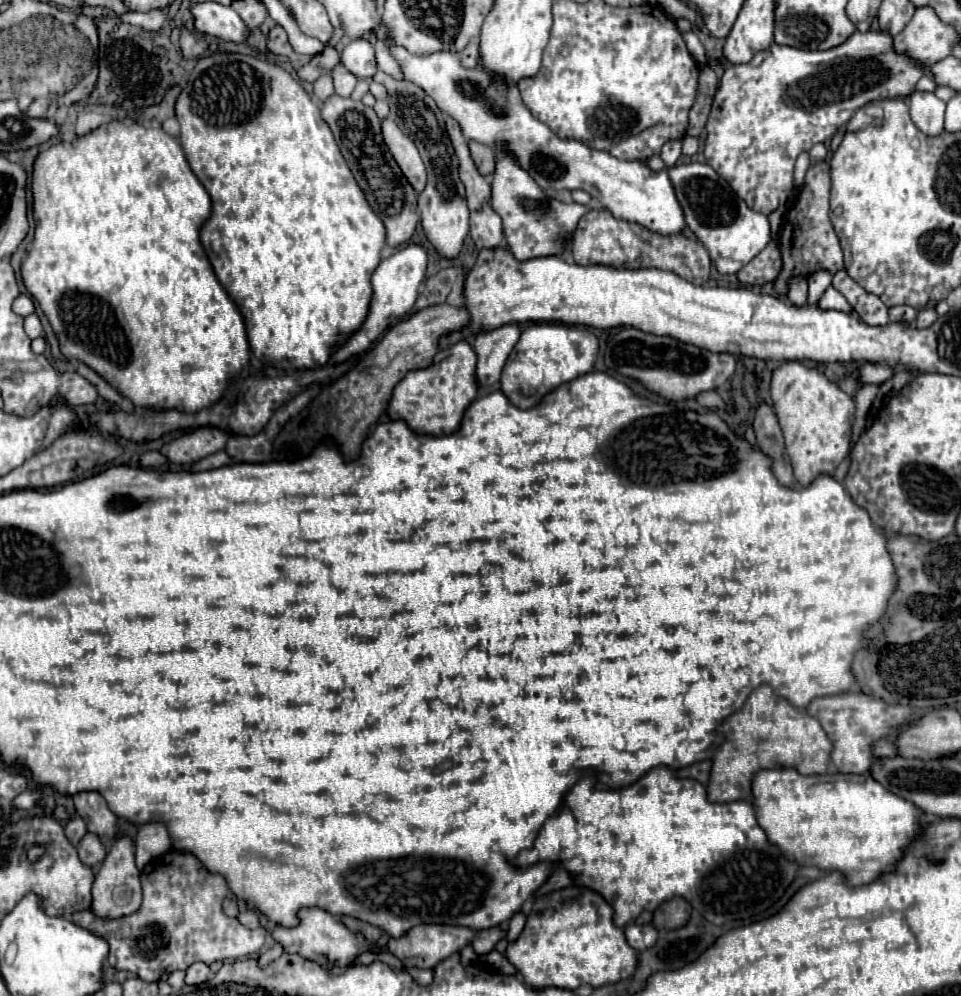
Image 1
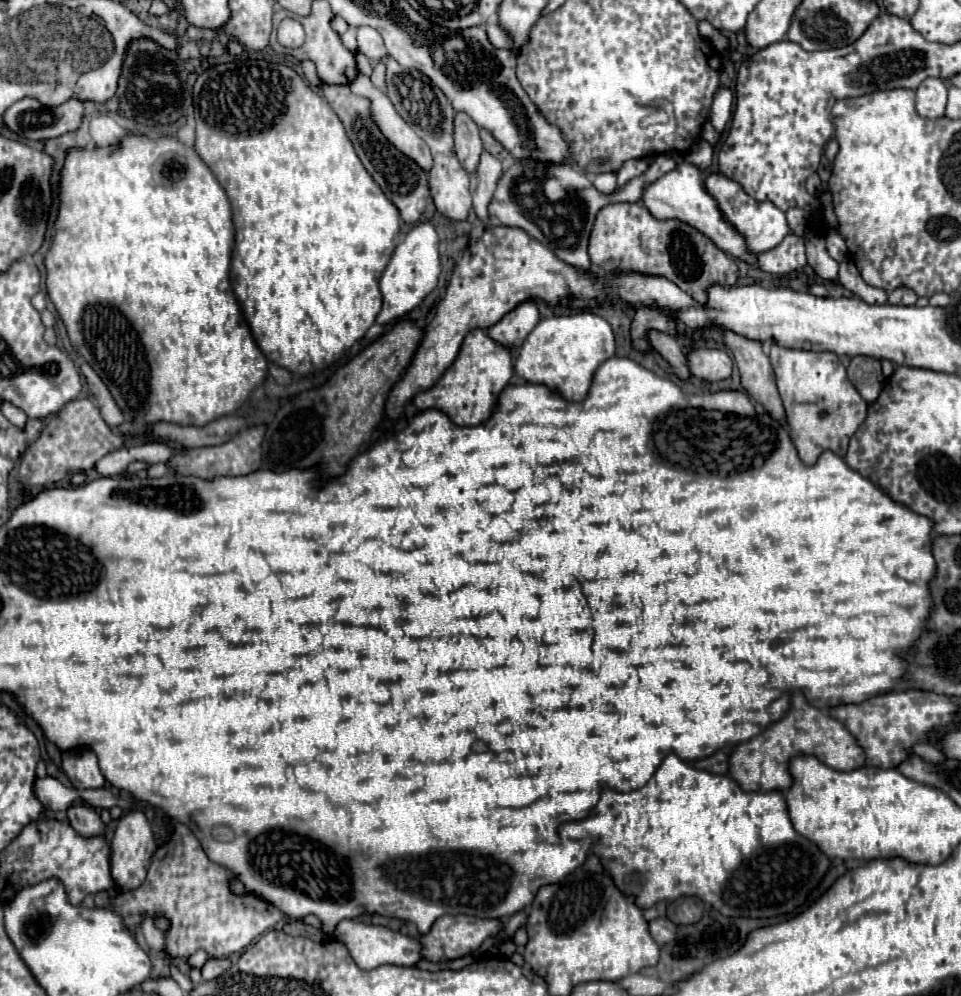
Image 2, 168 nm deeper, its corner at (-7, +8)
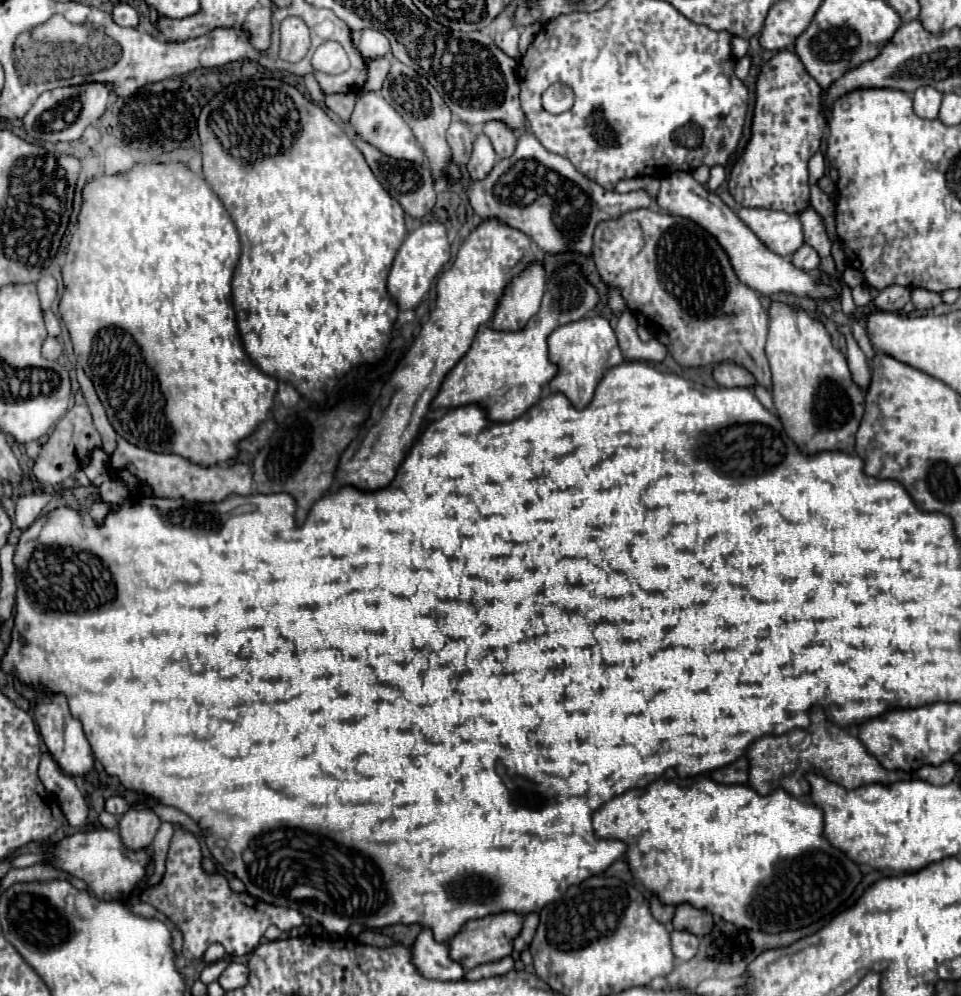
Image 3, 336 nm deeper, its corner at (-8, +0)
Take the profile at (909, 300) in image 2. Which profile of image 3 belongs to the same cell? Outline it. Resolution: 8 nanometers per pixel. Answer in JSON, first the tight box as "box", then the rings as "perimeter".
{"box":[875,284,911,312],"perimeter":[[[893,284],[893,286],[887,286],[885,290],[879,292],[879,296],[875,298],[875,306],[881,312],[897,312],[897,310],[903,310],[903,306],[909,298],[911,298],[909,288]]]}

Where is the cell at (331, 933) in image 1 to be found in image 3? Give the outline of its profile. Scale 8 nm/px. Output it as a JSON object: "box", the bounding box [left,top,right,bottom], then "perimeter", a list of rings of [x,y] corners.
{"box":[413,928,465,980],"perimeter":[[[425,928],[413,950],[413,964],[419,968],[419,972],[425,978],[433,980],[461,980],[465,976],[465,968],[451,960],[449,956],[449,944],[447,942],[435,942],[433,932]]]}

